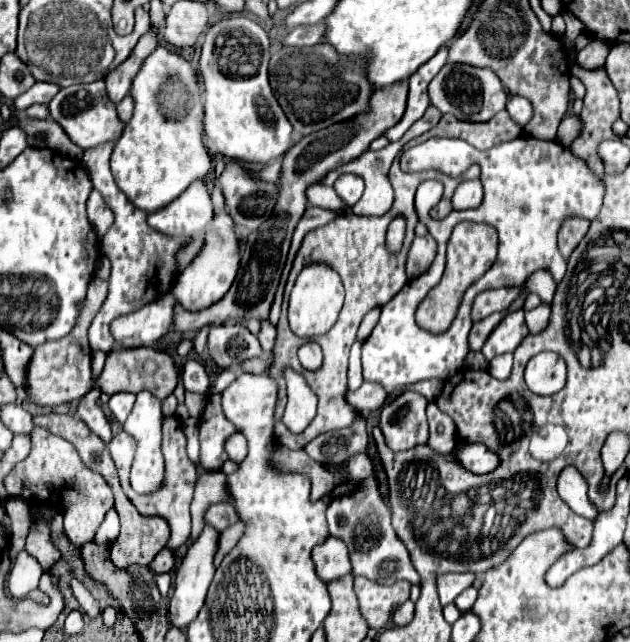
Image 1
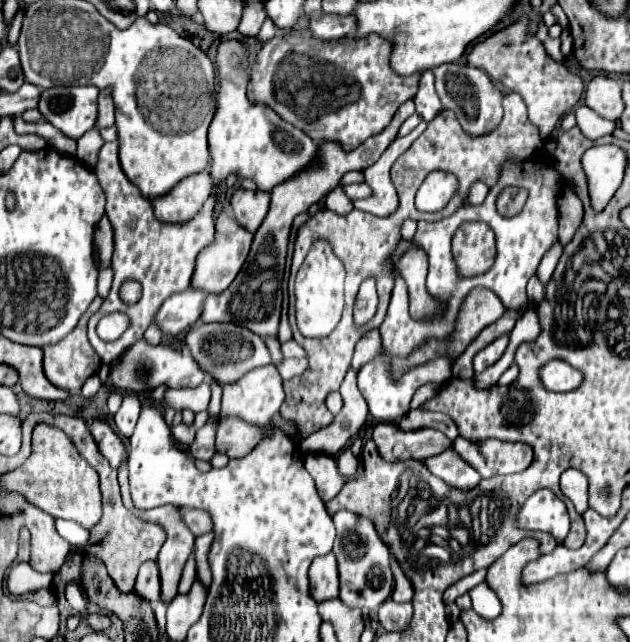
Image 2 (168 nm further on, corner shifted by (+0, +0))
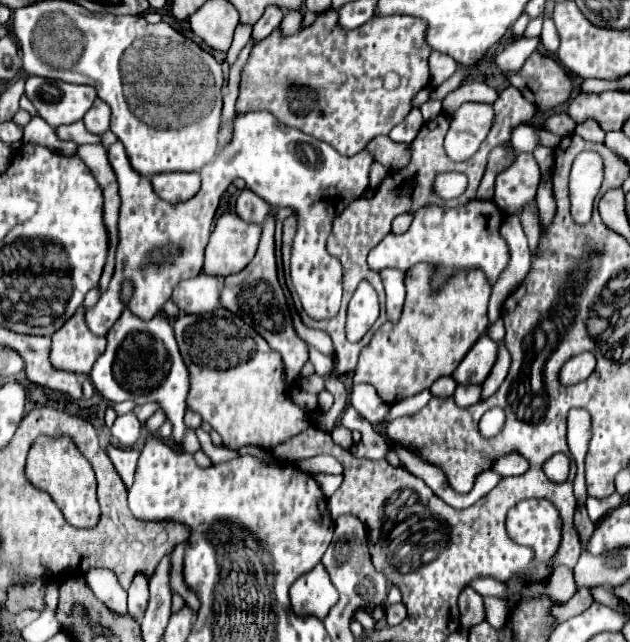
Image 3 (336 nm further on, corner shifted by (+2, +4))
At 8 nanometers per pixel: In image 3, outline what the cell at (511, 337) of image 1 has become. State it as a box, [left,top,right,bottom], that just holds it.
[452,336,502,384]

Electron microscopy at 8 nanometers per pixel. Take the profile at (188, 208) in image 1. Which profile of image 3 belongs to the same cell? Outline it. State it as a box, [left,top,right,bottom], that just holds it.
[152,172,200,202]

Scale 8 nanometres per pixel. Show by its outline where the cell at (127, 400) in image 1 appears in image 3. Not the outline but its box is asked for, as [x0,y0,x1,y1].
[112,412,142,448]

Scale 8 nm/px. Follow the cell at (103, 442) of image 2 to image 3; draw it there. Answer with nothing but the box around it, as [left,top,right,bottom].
[106,444,138,486]

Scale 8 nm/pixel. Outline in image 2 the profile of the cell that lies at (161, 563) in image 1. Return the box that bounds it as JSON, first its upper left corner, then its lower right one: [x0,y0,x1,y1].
[134,560,160,602]

